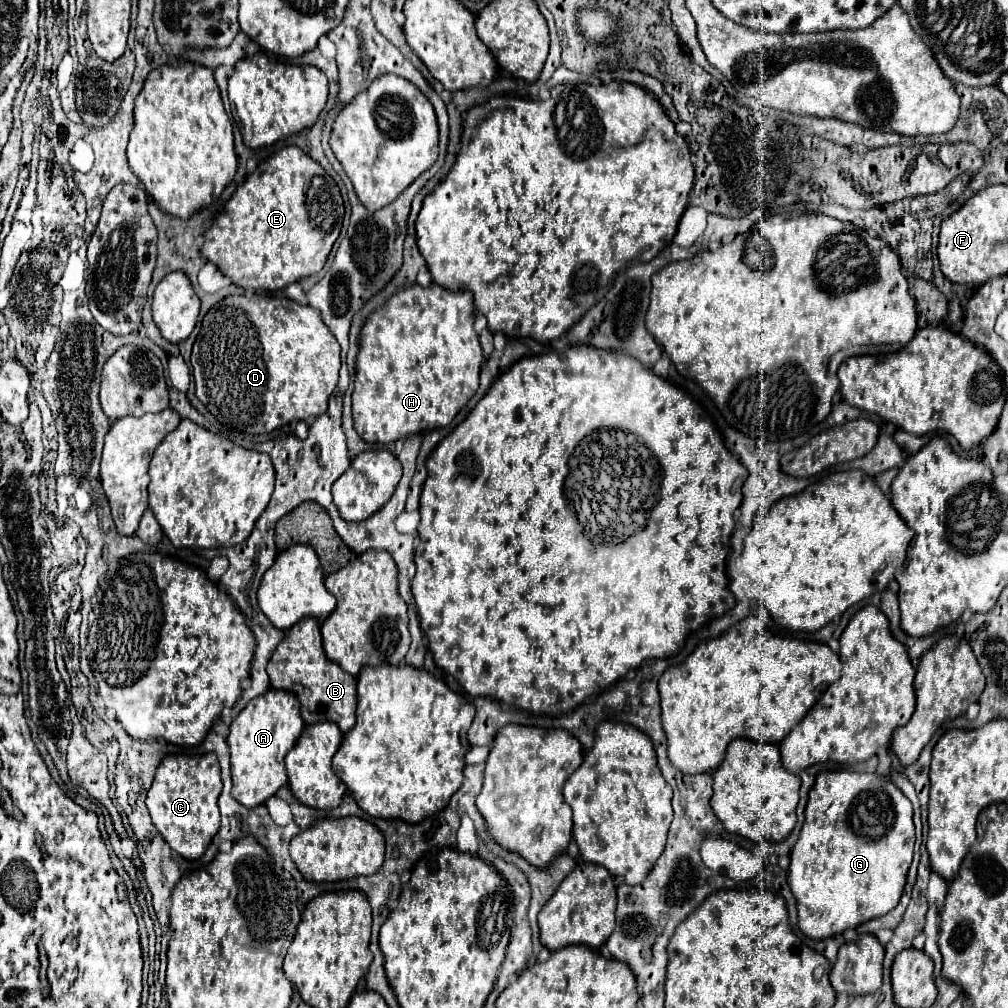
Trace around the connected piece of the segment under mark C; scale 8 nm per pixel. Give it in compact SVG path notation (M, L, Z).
M168 754L154 776L152 788L146 796L152 822L170 848L188 860L200 858L220 828L218 796L222 792L222 778L216 754L182 756Z

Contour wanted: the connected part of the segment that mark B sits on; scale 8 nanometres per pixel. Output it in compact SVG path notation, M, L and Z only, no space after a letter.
M302 618L298 624L294 624L294 626L286 632L286 640L282 640L282 644L278 644L274 656L270 658L268 676L270 676L272 688L288 690L288 692L294 692L294 694L298 696L302 720L304 720L306 724L334 722L334 724L338 724L338 728L340 728L344 734L354 728L354 724L356 724L356 678L350 676L346 670L342 670L338 664L334 664L332 660L326 658L324 648L322 648L320 622L318 622L316 618Z

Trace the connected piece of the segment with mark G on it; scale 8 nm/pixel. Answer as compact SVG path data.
M832 770L820 772L810 790L806 820L790 854L787 882L798 902L798 928L814 940L824 940L884 916L900 902L914 850L910 800L882 774Z

